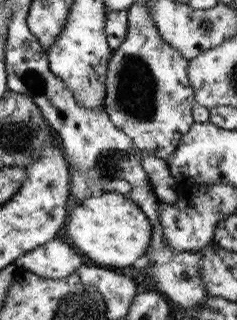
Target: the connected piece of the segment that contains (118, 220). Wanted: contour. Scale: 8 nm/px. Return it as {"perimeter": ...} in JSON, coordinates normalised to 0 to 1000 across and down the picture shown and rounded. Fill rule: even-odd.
{"perimeter":[[[426,597],[321,641],[274,709],[283,753],[401,831],[544,834],[620,797],[641,741],[641,697],[612,663],[532,603]]]}

